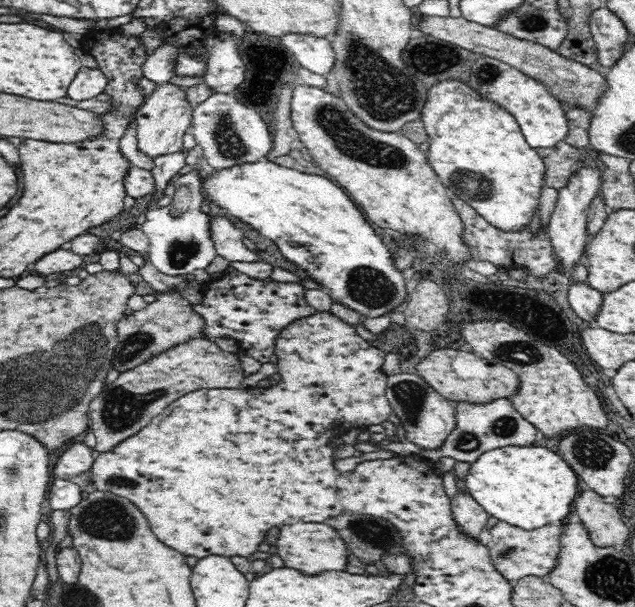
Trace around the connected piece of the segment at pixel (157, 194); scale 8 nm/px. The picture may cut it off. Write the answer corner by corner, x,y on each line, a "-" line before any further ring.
175,151
175,153
154,158
155,167
151,169
151,174
155,178
155,189
153,189
153,199
149,202
148,209
159,208
157,200
165,196
163,190
168,182
187,169
185,157
183,151

